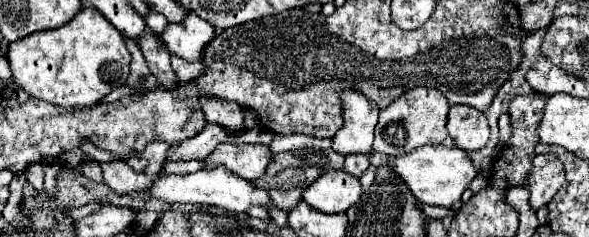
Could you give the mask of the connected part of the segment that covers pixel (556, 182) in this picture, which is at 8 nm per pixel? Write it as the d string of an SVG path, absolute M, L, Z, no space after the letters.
M553 153L537 155L533 159L533 173L529 177L529 193L531 193L529 205L533 209L547 205L563 183L565 183L565 171L557 155Z

